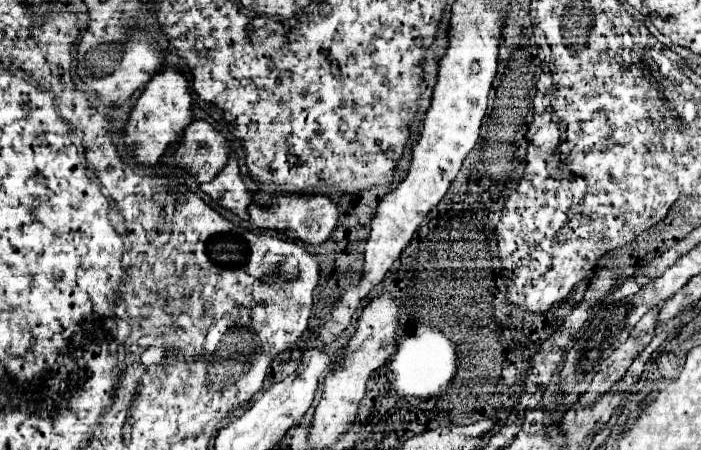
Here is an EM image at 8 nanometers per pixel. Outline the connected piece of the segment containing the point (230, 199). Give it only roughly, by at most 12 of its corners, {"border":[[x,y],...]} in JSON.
{"border":[[236,158],[210,184],[200,184],[222,208],[248,220],[252,194]]}

